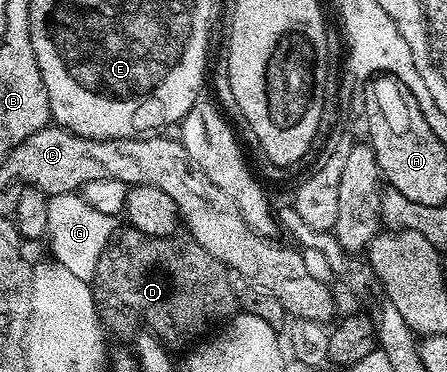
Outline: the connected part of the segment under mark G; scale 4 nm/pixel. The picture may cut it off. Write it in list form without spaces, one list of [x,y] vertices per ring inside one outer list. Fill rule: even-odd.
[[[68,191],[62,195],[49,196],[47,244],[49,243],[50,249],[53,250],[52,258],[71,273],[75,273],[75,277],[92,281],[103,249],[115,238],[115,232],[118,230],[117,222],[114,216],[99,213],[99,209],[87,205],[84,194]]]

